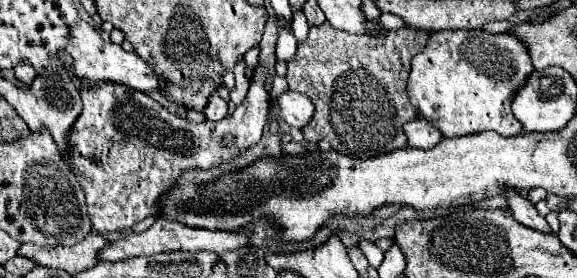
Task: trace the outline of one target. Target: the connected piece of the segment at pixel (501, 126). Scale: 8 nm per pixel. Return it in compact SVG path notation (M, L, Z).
M456 29L456 31L436 31L430 33L426 47L412 59L412 71L408 77L408 97L410 103L418 109L420 117L434 123L444 137L462 137L482 131L494 131L502 137L514 137L522 133L522 123L512 115L512 99L526 83L528 75L534 71L526 49L518 39L508 33L490 35L486 31L474 29Z

